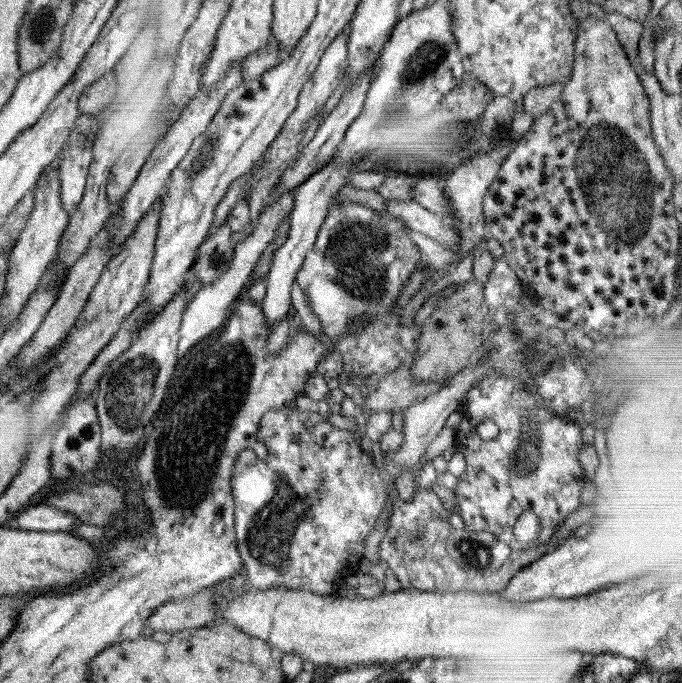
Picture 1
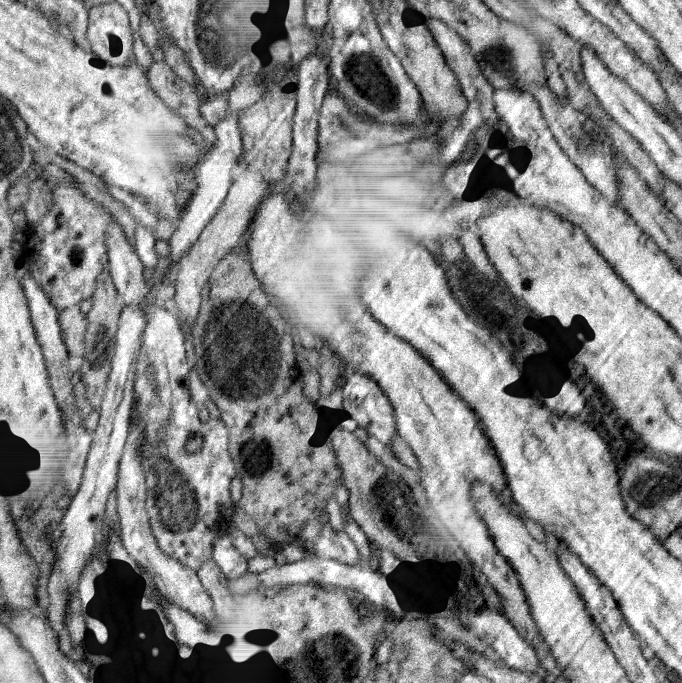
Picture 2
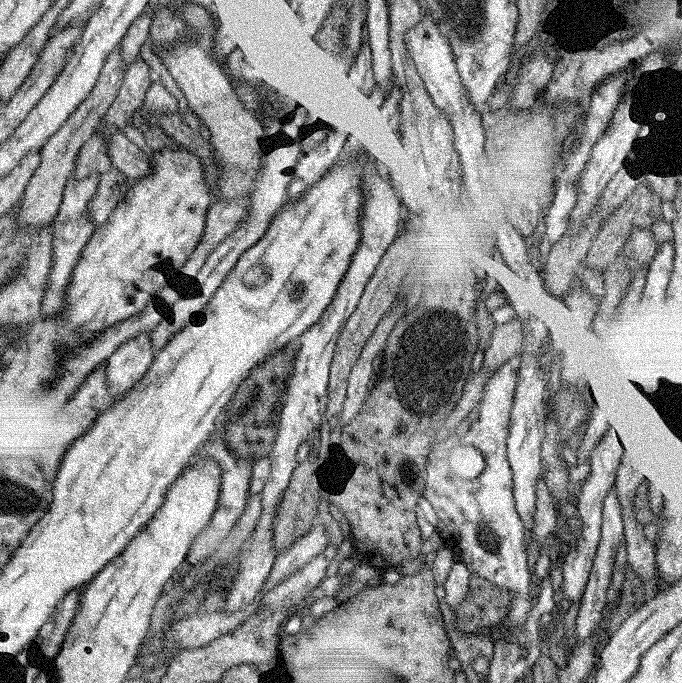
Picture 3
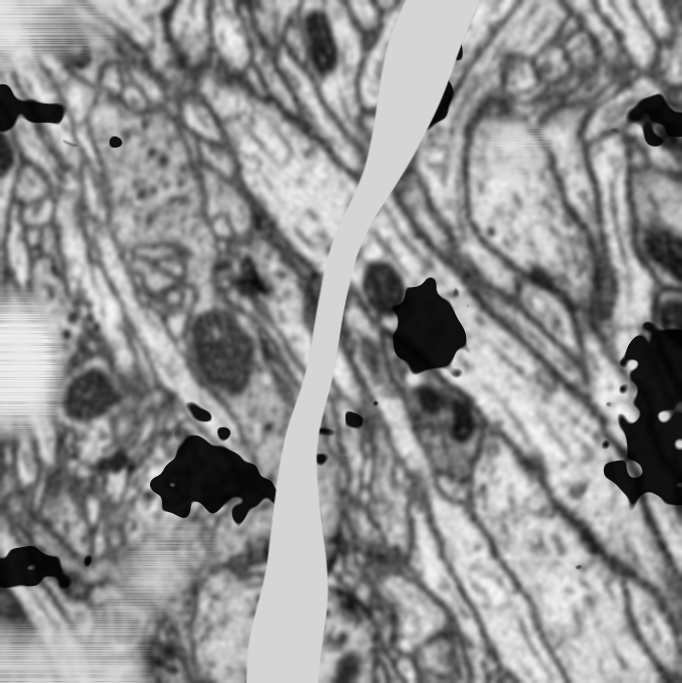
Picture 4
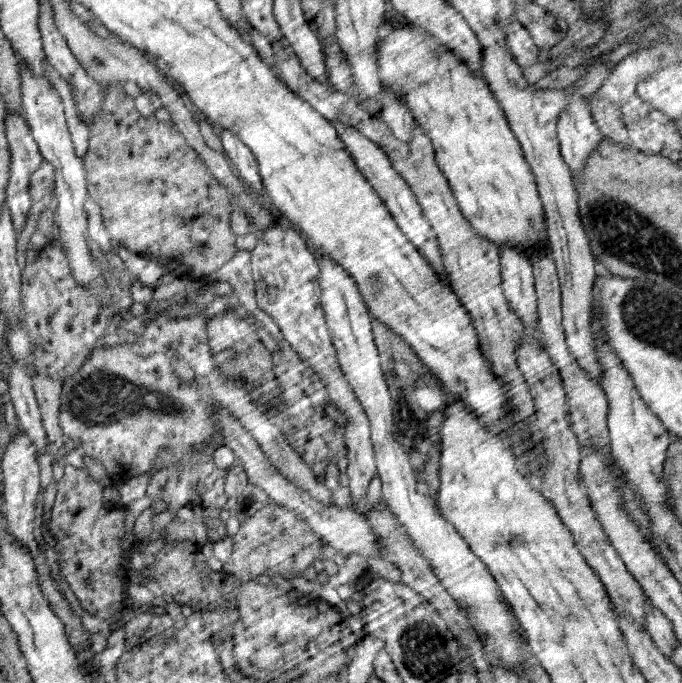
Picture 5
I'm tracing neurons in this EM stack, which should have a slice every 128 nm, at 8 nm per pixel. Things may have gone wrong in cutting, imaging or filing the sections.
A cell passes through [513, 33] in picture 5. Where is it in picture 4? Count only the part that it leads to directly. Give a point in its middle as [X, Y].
[551, 64]

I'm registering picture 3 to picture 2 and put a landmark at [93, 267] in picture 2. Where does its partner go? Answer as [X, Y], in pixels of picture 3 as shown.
[595, 261]

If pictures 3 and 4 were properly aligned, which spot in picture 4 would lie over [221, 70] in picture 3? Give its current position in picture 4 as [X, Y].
[471, 59]

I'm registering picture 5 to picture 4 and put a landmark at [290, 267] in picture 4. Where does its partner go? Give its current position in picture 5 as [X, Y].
[310, 271]

